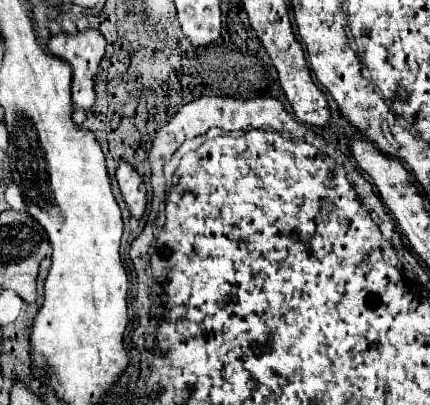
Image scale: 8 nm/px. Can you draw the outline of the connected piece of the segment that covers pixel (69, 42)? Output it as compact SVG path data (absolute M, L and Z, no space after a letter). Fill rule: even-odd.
M100 30L82 32L58 32L48 40L48 50L54 56L64 58L72 66L72 102L74 108L88 110L94 104L92 78L98 70L98 62L106 50L106 40Z

